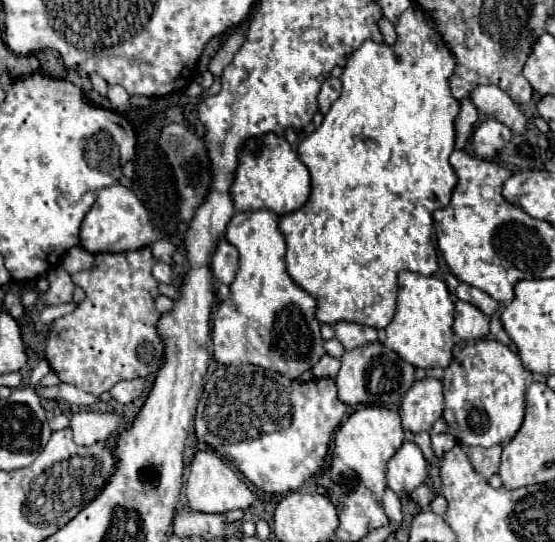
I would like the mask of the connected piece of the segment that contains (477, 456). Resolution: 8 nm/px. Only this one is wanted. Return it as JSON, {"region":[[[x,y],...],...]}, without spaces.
{"region":[[[501,445],[483,449],[483,447],[463,447],[463,451],[467,451],[475,471],[479,475],[483,475],[485,479],[489,479],[491,475],[495,475],[499,471],[501,465]]]}

